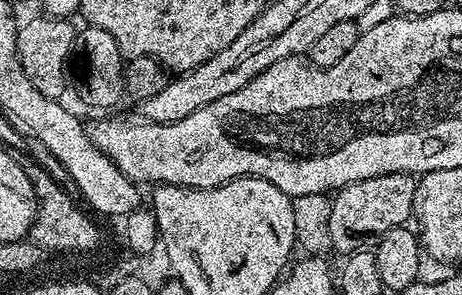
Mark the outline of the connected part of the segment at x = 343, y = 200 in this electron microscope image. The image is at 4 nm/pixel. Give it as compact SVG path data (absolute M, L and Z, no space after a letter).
M389 173L350 183L334 192L329 214L329 237L336 252L350 253L370 248L389 229L404 226L415 209L416 180L409 175Z

